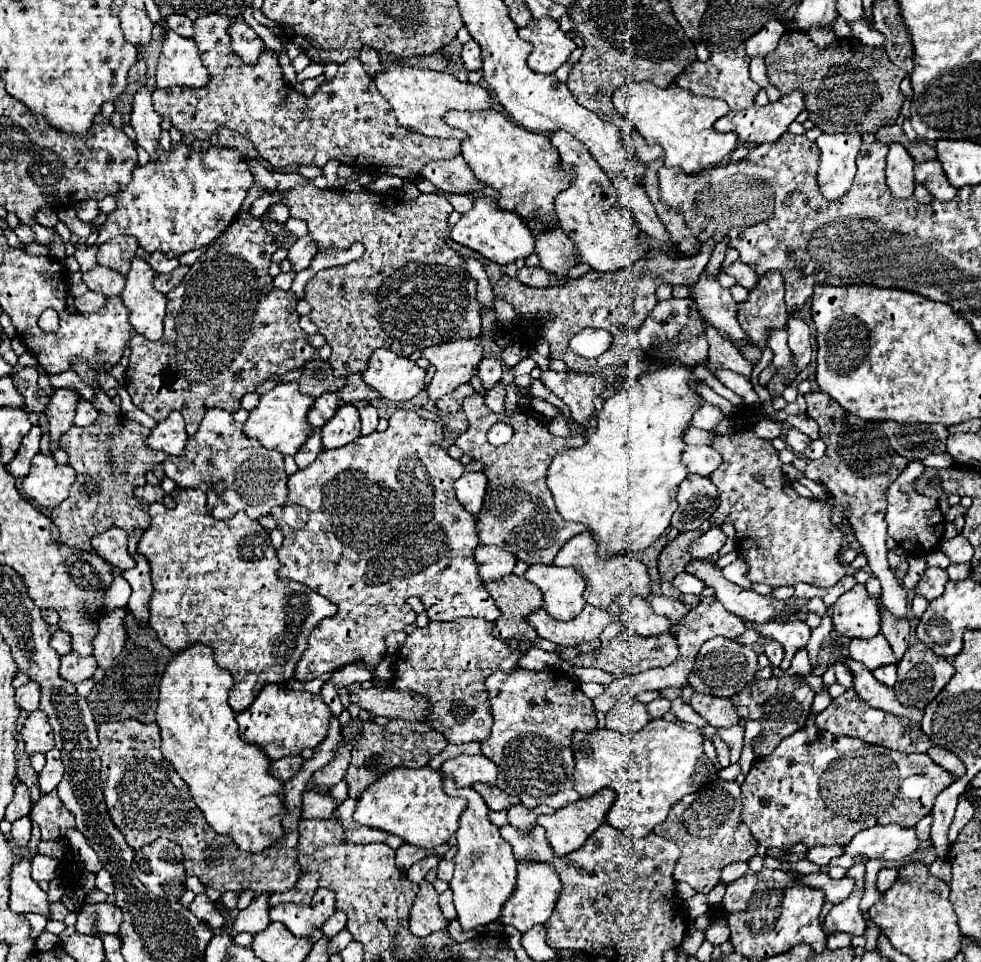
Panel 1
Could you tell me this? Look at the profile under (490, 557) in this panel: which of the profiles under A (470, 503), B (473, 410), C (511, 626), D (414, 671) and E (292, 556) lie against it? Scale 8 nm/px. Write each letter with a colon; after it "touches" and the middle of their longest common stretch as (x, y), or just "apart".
A: apart
B: touches (501, 548)
C: touches (499, 579)
D: apart
E: touches (477, 563)

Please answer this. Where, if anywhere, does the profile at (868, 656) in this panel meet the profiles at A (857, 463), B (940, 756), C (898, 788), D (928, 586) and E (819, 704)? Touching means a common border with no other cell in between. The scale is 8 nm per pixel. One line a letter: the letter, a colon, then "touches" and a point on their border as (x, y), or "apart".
A: apart
B: apart
C: apart
D: apart
E: apart

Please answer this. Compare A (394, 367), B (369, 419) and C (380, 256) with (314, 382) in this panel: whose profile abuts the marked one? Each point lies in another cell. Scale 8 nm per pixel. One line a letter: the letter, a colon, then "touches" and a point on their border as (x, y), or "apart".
A: apart
B: apart
C: touches (333, 371)

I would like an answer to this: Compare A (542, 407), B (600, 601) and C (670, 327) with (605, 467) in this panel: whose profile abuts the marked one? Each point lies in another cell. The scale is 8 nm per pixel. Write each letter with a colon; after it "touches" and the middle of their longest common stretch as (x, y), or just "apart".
A: apart
B: touches (596, 548)
C: touches (678, 361)

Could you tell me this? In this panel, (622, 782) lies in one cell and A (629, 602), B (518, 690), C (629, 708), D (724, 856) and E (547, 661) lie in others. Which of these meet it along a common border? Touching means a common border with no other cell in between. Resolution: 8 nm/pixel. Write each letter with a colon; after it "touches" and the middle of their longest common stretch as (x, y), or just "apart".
A: apart
B: touches (573, 756)
C: touches (626, 733)
D: touches (680, 800)
E: apart

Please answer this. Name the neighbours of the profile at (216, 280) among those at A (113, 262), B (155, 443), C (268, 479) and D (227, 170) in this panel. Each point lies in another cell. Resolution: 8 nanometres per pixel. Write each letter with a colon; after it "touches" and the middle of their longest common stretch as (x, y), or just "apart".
A: apart
B: touches (181, 416)
C: touches (217, 408)
D: touches (223, 231)

